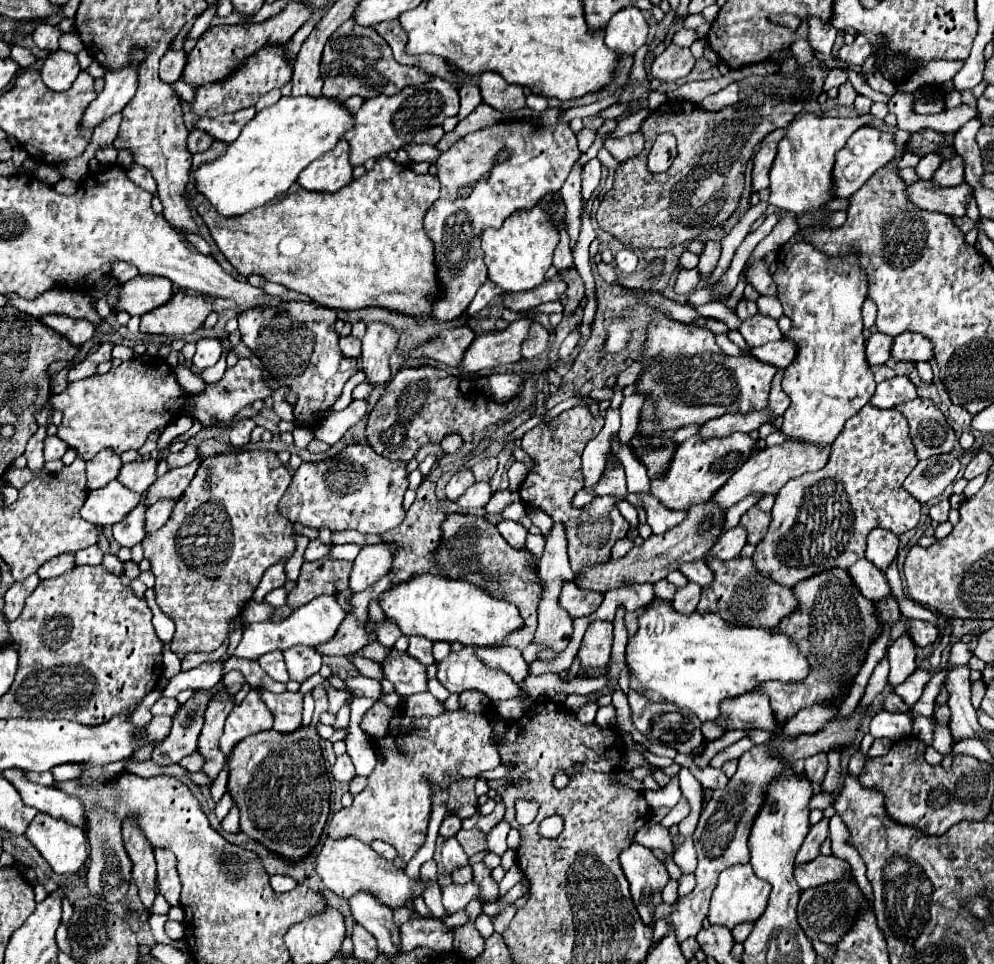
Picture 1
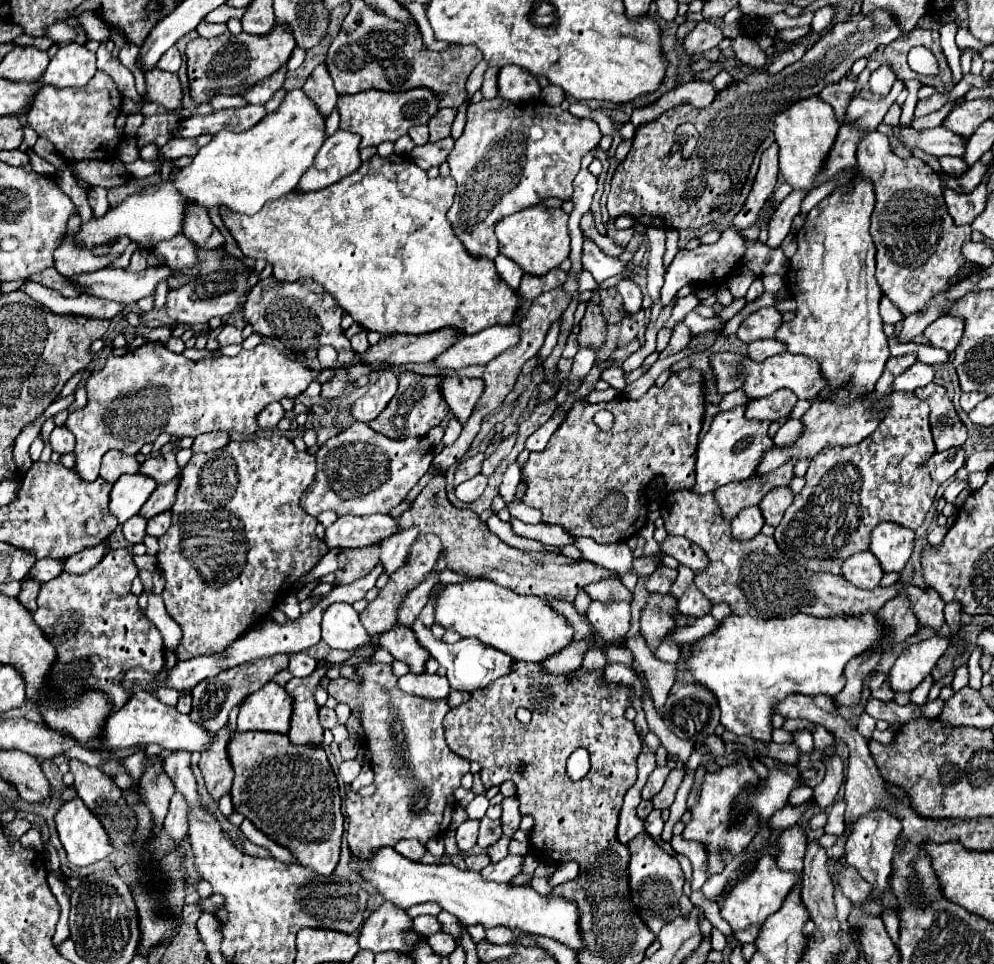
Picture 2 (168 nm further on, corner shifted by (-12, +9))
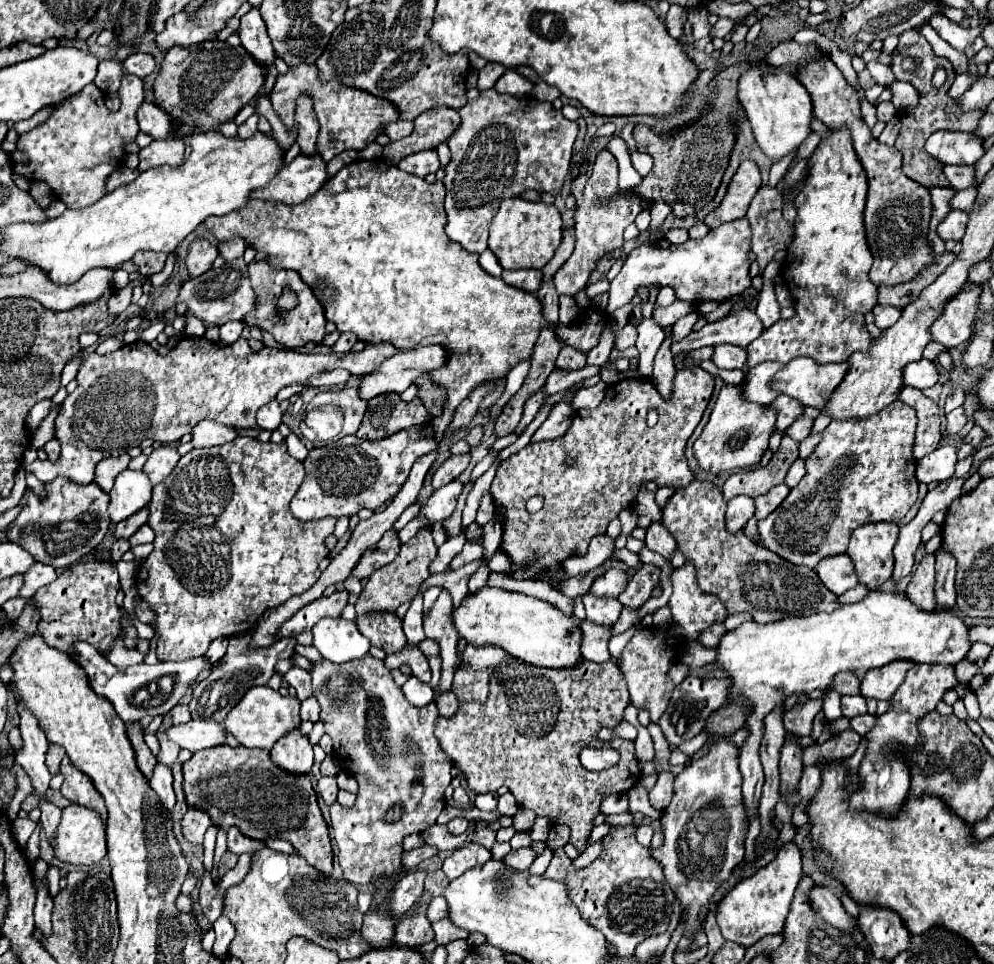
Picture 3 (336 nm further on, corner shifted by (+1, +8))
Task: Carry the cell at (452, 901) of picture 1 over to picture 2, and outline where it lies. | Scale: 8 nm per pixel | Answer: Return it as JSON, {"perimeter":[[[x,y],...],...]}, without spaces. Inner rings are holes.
{"perimeter":[[[508,855],[500,863],[490,863],[484,867],[480,873],[486,881],[496,881],[496,883],[508,883],[512,877],[522,873],[522,863],[524,857],[520,855]]]}

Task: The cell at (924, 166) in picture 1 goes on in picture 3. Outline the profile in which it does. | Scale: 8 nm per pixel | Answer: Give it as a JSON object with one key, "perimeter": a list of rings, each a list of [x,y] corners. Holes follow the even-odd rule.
{"perimeter":[[[945,166],[943,168],[951,188],[955,190],[963,190],[963,188],[969,188],[969,186],[975,186],[975,180],[973,180],[973,166]]]}

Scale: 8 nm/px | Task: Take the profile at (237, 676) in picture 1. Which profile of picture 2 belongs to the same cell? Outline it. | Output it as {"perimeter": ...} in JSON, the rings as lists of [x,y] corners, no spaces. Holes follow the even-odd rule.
{"perimeter":[[[272,655],[268,659],[256,659],[252,663],[242,663],[240,667],[232,667],[212,679],[204,679],[204,683],[196,685],[192,691],[192,713],[190,719],[192,721],[202,721],[204,727],[208,727],[208,731],[220,731],[226,721],[230,711],[240,705],[248,695],[252,695],[254,691],[262,689],[268,681],[272,681],[272,677],[276,673],[280,673],[282,669],[288,667],[288,655]],[[208,703],[214,703],[214,719],[208,719]]]}

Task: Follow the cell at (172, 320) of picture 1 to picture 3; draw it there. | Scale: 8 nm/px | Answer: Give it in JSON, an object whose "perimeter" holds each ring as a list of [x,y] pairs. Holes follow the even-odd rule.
{"perimeter":[[[237,258],[233,262],[225,262],[221,268],[211,268],[209,272],[187,280],[177,294],[175,304],[179,302],[185,302],[187,312],[209,326],[219,326],[229,320],[241,320],[249,312],[249,308],[255,306],[255,292],[247,278],[247,264],[243,262],[243,258]]]}

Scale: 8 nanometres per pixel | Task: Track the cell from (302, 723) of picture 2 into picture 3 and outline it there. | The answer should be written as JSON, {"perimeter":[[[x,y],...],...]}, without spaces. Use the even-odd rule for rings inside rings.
{"perimeter":[[[293,728],[275,742],[271,748],[271,760],[289,772],[311,772],[313,766],[313,746],[307,734],[301,734],[299,728]]]}

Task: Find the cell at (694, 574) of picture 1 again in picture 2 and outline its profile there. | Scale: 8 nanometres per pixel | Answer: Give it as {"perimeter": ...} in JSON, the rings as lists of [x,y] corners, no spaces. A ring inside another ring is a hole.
{"perimeter":[[[668,535],[660,543],[660,551],[664,551],[664,555],[674,557],[680,565],[690,567],[694,573],[704,571],[704,567],[708,565],[708,557],[704,555],[704,549],[702,547],[696,547],[696,543],[684,539],[684,537]]]}

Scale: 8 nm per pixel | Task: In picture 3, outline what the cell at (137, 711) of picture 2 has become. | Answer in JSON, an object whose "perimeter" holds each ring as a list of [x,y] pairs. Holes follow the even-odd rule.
{"perimeter":[[[191,720],[187,724],[173,724],[165,730],[165,734],[171,742],[175,742],[179,748],[187,748],[189,752],[199,752],[211,746],[225,744],[223,726],[211,720]]]}

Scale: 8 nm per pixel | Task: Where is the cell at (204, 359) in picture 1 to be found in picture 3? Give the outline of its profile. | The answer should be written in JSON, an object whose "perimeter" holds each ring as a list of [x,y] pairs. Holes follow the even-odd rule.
{"perimeter":[[[227,322],[219,328],[219,338],[225,342],[225,344],[233,344],[239,336],[241,336],[241,330],[243,330],[243,322]]]}

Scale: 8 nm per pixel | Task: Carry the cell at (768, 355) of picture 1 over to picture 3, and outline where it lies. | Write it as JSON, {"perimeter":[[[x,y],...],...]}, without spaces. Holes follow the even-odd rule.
{"perimeter":[[[737,344],[715,346],[713,362],[717,368],[743,368],[747,362],[747,350]]]}

